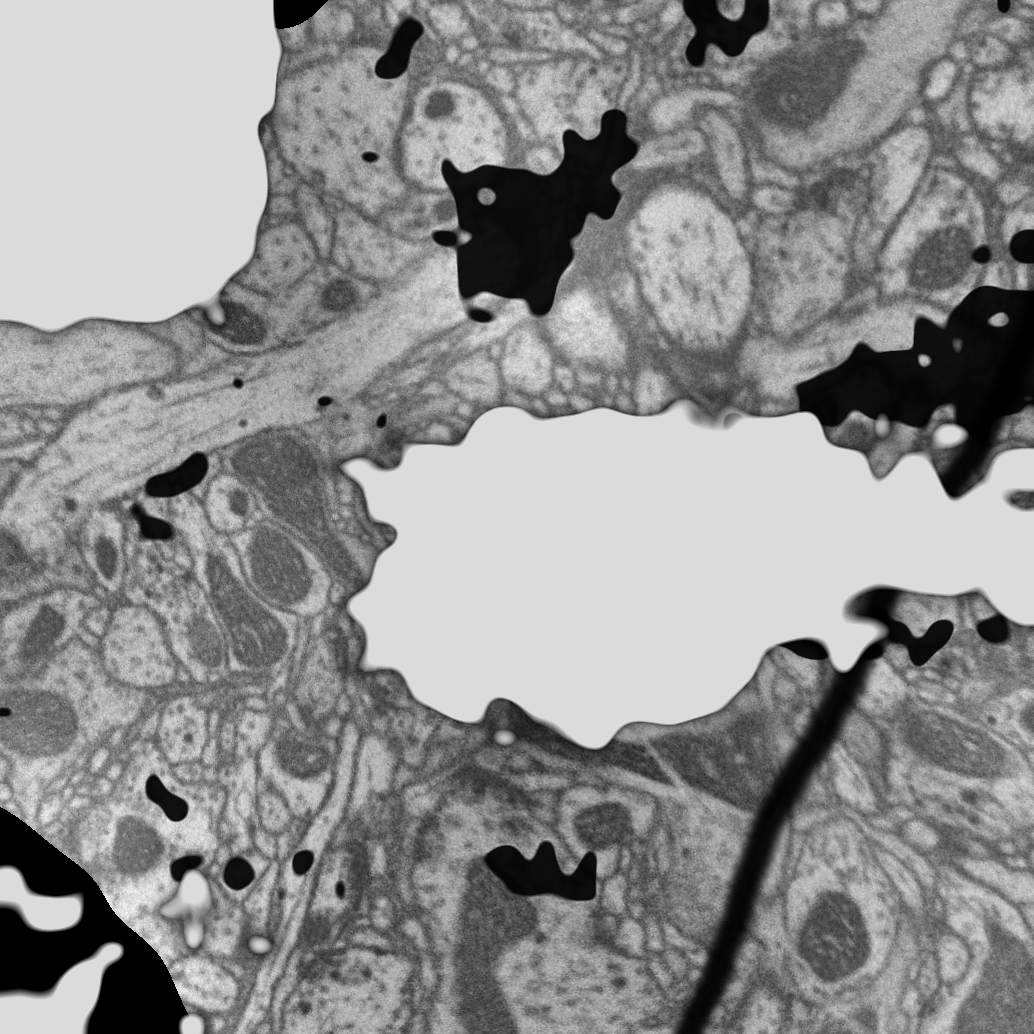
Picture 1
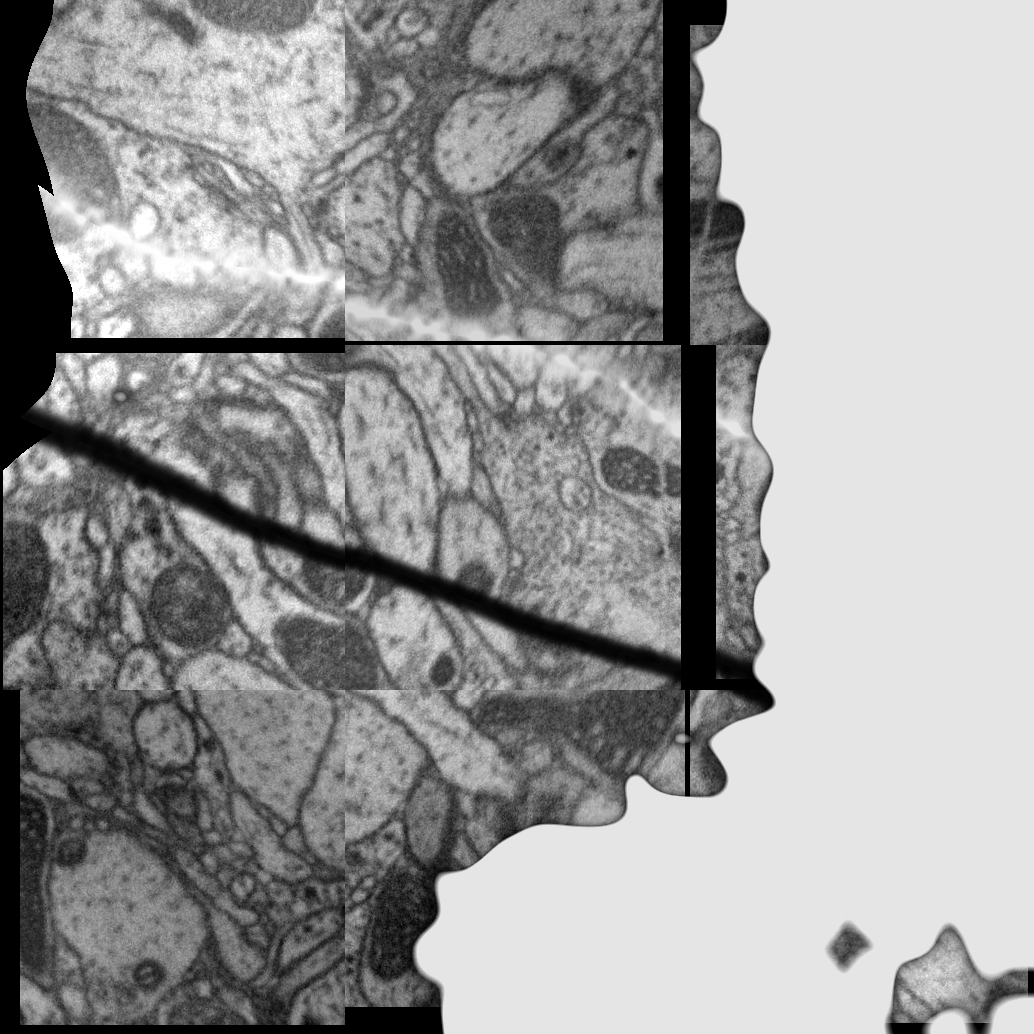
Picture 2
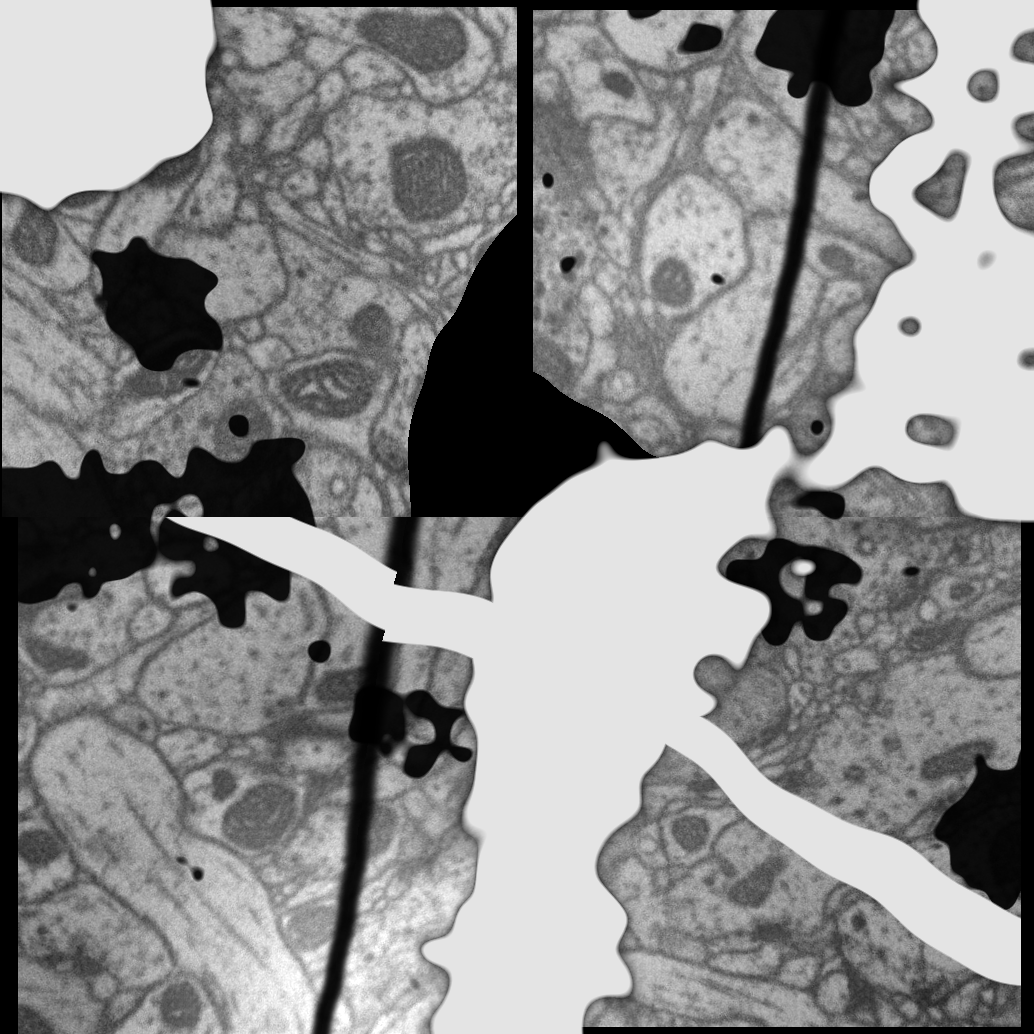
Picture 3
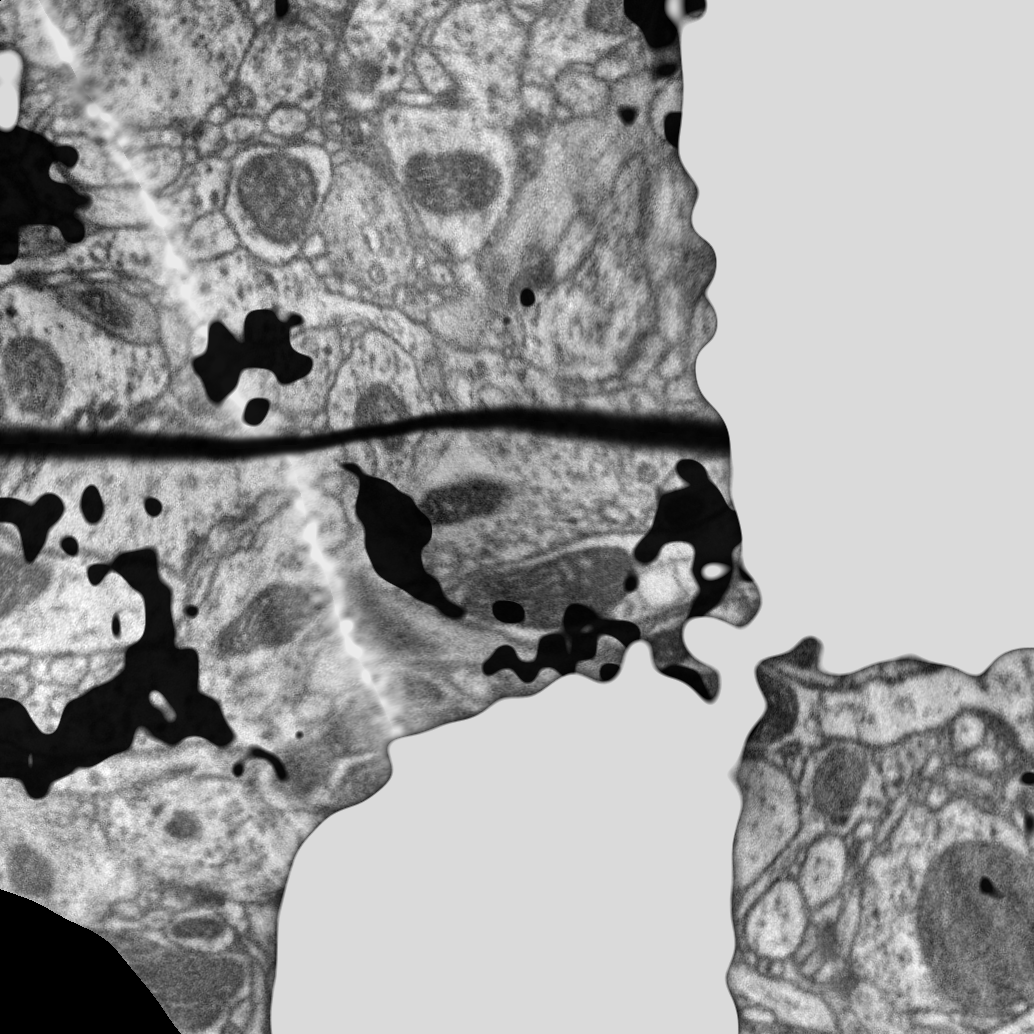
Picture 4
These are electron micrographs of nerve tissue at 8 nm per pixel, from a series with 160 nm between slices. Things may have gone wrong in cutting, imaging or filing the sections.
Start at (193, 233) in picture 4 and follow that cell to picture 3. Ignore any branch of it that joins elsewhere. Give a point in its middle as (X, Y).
(274, 89)

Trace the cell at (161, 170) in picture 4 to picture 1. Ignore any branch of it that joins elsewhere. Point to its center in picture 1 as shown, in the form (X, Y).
(219, 929)

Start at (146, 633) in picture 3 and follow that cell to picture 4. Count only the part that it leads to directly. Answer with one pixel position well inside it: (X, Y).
(824, 870)

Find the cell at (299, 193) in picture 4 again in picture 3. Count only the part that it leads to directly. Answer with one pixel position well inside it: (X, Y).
(261, 33)

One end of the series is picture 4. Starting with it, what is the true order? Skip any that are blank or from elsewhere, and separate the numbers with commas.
4, 2, 1, 3

